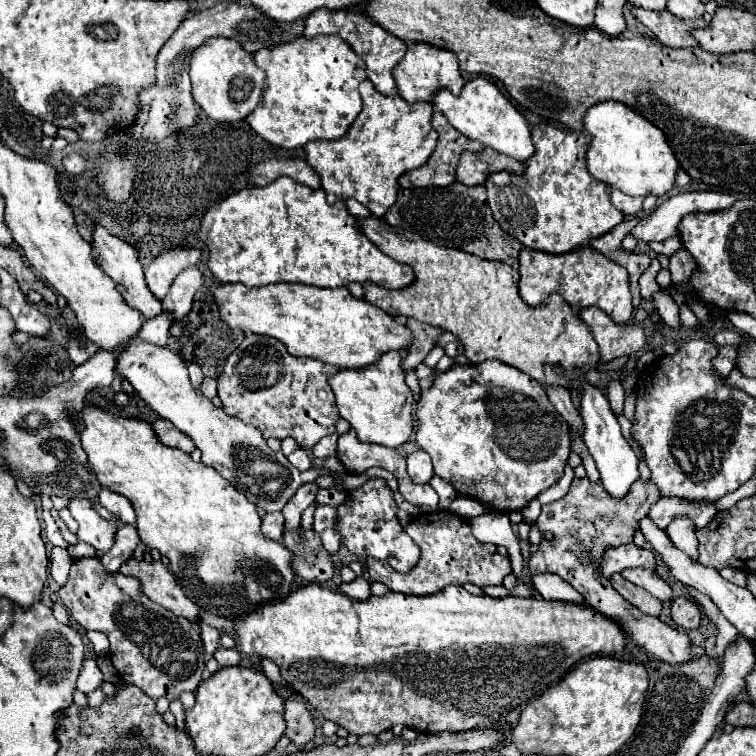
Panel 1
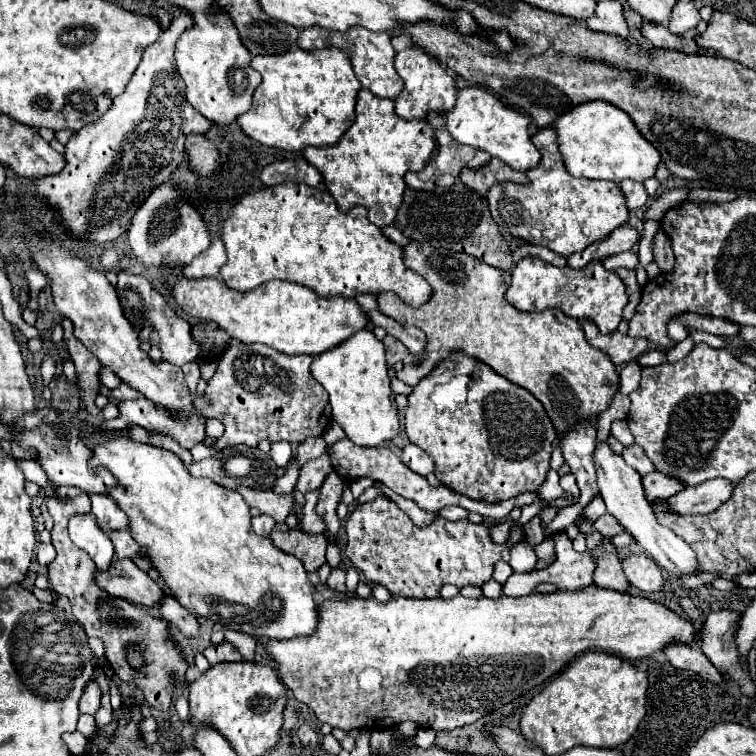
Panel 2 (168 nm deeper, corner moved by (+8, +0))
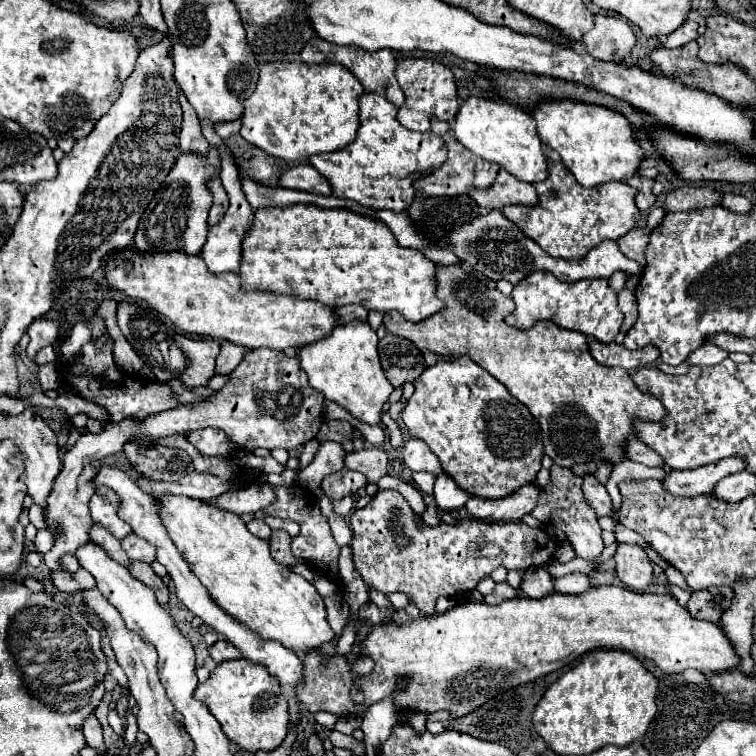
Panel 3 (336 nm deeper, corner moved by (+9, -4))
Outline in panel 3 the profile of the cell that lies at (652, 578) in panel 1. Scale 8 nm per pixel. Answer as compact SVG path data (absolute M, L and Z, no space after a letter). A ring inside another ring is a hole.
M621 543L615 553L617 563L617 577L631 589L631 591L645 591L653 581L653 565L643 553L639 545Z

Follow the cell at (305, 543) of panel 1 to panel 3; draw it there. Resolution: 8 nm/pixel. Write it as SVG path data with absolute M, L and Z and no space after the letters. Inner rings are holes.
M273 531L269 545L271 545L271 557L277 563L285 567L293 567L297 563L307 565L307 559L295 559L295 555L291 555L291 537L287 535L287 531Z

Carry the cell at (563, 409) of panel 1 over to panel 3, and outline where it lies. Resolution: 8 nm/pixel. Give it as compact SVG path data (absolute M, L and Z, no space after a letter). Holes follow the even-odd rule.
M585 473L585 475L583 475L583 497L587 499L587 503L595 509L595 513L597 513L599 517L611 515L611 511L613 511L613 507L611 507L611 497L609 497L609 493L605 491L605 485L599 483L593 473Z

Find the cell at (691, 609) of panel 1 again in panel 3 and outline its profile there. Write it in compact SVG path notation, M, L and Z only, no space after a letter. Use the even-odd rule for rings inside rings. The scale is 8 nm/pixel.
M709 587L695 591L687 601L687 609L695 619L719 623L721 613L731 605L735 591L731 587Z

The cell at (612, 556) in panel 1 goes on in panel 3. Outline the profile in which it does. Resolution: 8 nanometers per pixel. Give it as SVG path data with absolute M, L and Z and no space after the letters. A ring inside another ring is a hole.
M503 581L503 583L497 583L497 585L495 585L495 591L493 591L491 595L485 595L485 603L489 603L489 605L499 605L499 603L503 603L503 601L507 601L507 599L515 599L517 595L519 595L519 591L513 589L507 581Z

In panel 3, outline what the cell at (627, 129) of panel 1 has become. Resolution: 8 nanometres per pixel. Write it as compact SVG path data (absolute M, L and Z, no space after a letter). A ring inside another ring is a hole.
M569 99L545 101L533 111L533 119L537 121L537 135L541 141L561 155L563 165L583 187L625 181L639 171L645 159L629 121L613 109Z

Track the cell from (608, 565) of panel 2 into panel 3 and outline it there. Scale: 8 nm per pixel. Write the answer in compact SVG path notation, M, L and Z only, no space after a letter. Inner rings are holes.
M557 465L551 467L551 483L545 489L541 489L539 503L533 509L533 517L537 517L545 525L559 527L567 535L571 545L575 547L577 557L591 561L591 563L595 563L601 557L605 545L603 545L603 539L601 539L601 527L597 523L597 515L583 499L581 477L575 477L571 473L571 469L557 467Z

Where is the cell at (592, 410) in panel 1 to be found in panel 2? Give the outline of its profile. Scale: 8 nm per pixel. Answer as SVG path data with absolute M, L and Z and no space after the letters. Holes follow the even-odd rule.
M602 443L600 447L596 447L596 455L594 455L594 463L596 463L596 471L598 471L598 487L600 487L600 495L608 507L608 511L620 521L620 525L626 527L626 531L638 541L638 545L668 573L672 573L674 577L680 577L682 573L688 575L698 575L698 563L696 563L696 553L688 547L688 543L684 539L680 539L674 531L670 531L668 527L660 525L654 517L652 505L648 503L646 495L644 495L644 487L642 487L642 477L624 463L624 459L620 455L614 455L608 447L608 443Z

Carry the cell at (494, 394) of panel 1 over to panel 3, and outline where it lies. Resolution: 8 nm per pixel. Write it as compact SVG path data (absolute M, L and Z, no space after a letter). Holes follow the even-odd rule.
M443 359L433 367L427 367L415 381L415 393L401 417L411 437L425 441L439 457L441 469L473 497L503 499L519 491L523 485L535 483L545 455L537 419L495 377L471 359Z

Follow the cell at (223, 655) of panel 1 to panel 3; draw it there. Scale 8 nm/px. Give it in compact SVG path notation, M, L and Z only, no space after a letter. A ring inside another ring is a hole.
M217 641L213 647L209 647L209 657L215 661L215 663L223 663L223 661L233 661L233 659L241 659L241 651L227 643L227 641Z

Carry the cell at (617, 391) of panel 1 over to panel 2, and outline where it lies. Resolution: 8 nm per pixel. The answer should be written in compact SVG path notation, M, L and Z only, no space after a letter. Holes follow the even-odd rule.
M626 419L614 421L610 433L612 433L612 437L616 437L624 447L632 447L632 445L634 445L634 435L630 433L630 429L628 429L628 425L626 425Z

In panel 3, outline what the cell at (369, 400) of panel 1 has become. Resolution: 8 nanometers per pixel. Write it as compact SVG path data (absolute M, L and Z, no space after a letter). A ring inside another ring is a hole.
M363 321L341 323L333 333L317 343L299 349L301 369L307 373L311 387L323 393L325 399L335 401L339 407L347 409L355 419L379 425L383 403L393 393L391 381L387 379L377 353L377 333Z

